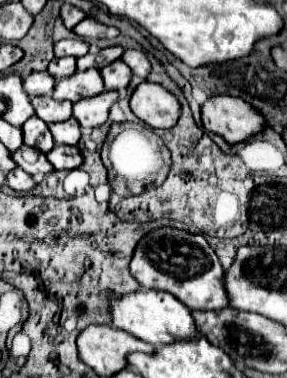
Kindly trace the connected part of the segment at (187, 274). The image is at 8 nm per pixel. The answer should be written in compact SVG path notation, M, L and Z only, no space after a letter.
M171 227L153 229L135 249L131 275L141 283L143 289L169 291L189 309L219 311L229 307L229 297L225 293L225 269L203 235L191 235Z

